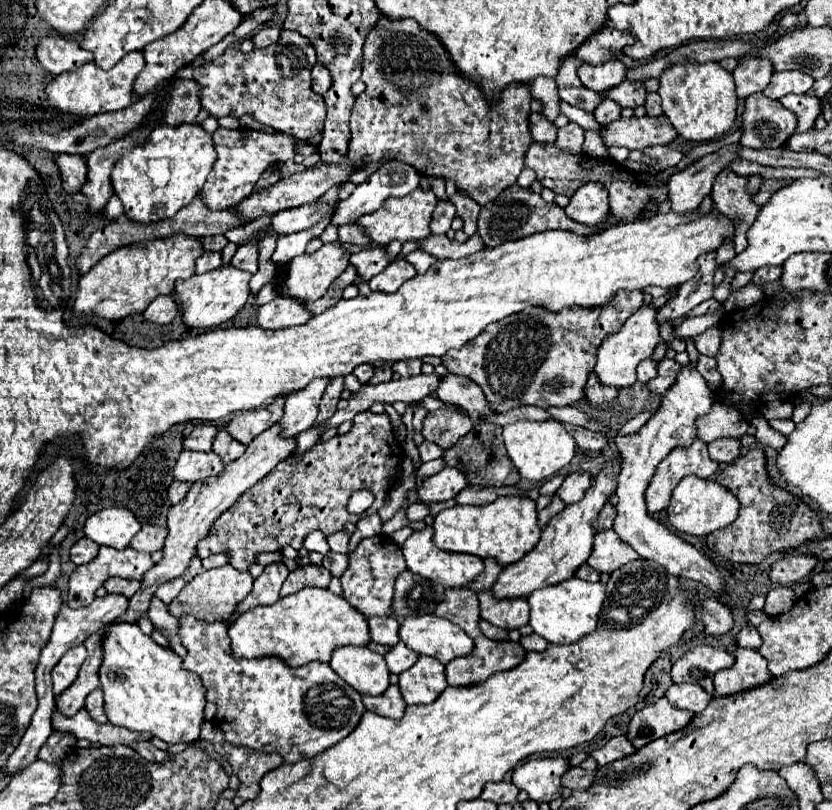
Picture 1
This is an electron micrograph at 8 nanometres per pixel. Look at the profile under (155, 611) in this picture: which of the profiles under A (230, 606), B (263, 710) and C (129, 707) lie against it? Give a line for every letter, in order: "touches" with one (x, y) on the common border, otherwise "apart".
A: touches (171, 613)
B: touches (180, 636)
C: touches (175, 652)

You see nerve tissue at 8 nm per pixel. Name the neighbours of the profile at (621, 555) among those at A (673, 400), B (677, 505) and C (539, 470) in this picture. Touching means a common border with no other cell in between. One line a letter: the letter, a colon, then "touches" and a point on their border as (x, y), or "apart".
A: touches (626, 543)
B: apart
C: apart

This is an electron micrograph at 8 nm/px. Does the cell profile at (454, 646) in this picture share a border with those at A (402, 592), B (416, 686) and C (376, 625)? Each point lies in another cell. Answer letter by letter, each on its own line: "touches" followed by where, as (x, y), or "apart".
A: touches (416, 615)
B: touches (433, 658)
C: touches (398, 631)

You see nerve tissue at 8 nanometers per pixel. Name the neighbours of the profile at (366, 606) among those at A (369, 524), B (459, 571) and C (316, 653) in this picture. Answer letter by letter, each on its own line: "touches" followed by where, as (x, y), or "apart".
A: touches (364, 538)
B: touches (403, 558)
C: touches (353, 607)

